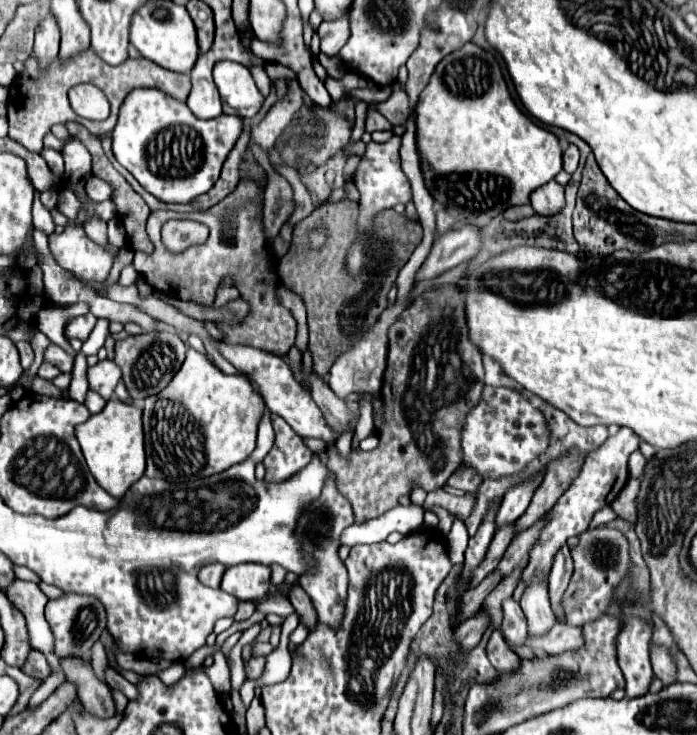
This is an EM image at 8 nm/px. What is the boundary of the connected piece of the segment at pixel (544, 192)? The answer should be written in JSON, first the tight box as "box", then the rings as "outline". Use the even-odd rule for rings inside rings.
{"box":[530,180,564,216],"outline":[[[556,180],[536,188],[530,196],[530,206],[540,216],[554,216],[564,208],[564,186],[560,186]]]}

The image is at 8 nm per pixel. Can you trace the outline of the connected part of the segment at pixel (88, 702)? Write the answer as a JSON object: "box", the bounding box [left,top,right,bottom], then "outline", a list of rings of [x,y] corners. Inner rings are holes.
{"box":[60,658,114,718],"outline":[[[62,658],[60,664],[66,674],[66,680],[76,684],[78,696],[88,712],[100,718],[114,716],[110,688],[94,674],[90,662],[84,662],[84,658]]]}

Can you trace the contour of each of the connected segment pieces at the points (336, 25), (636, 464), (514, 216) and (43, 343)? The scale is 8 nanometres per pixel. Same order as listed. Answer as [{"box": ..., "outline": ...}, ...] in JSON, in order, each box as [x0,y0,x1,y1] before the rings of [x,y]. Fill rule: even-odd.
[{"box":[318,8,350,56],"outline":[[[346,8],[344,14],[332,22],[322,22],[318,28],[320,36],[320,50],[326,52],[328,56],[336,56],[340,48],[348,42],[350,38],[350,22],[348,22],[350,10]]]},{"box":[628,450,646,478],"outline":[[[640,450],[632,452],[632,456],[630,456],[630,462],[628,462],[630,476],[634,476],[634,478],[640,478],[640,474],[642,474],[644,466],[646,466],[646,458],[640,454]]]},{"box":[504,204,534,220],"outline":[[[526,204],[526,206],[508,208],[508,210],[504,212],[504,218],[508,218],[508,220],[520,220],[520,218],[526,218],[526,216],[532,216],[532,214],[534,214],[534,210]]]},{"box":[13,332,50,388],"outline":[[[39,332],[34,337],[34,339],[30,343],[32,349],[34,350],[34,362],[32,363],[32,366],[28,370],[25,370],[23,372],[22,376],[19,378],[19,380],[16,382],[13,388],[19,387],[21,385],[23,377],[37,374],[39,367],[43,363],[44,352],[50,343],[50,340],[42,332]]]}]

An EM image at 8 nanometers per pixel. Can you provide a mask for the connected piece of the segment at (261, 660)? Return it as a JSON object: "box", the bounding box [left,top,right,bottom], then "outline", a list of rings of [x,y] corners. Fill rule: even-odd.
{"box":[244,656,266,680],"outline":[[[256,656],[256,658],[250,658],[244,666],[246,670],[246,678],[248,680],[258,680],[264,672],[264,666],[266,666],[266,656]]]}

